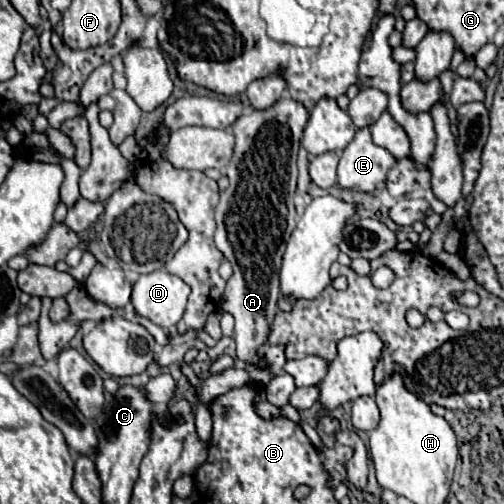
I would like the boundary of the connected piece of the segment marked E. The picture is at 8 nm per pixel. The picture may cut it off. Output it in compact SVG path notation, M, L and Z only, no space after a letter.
M367 127L357 129L353 141L345 147L337 181L343 189L373 191L385 181L385 173L397 163L397 159L383 147L371 141L371 131Z

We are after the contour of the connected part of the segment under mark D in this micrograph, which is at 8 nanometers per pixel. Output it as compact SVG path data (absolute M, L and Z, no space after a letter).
M151 271L139 275L133 285L131 303L137 315L151 319L155 325L169 329L183 317L191 289L183 279L167 271Z

